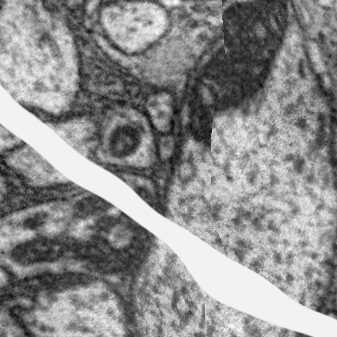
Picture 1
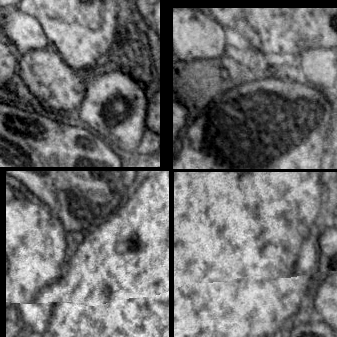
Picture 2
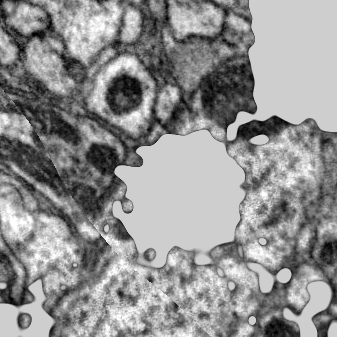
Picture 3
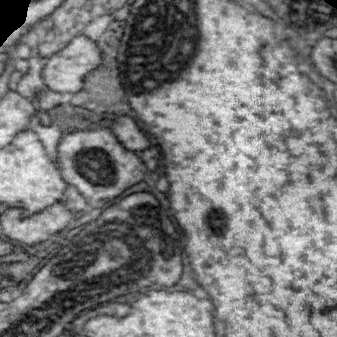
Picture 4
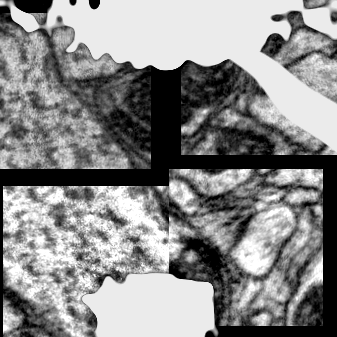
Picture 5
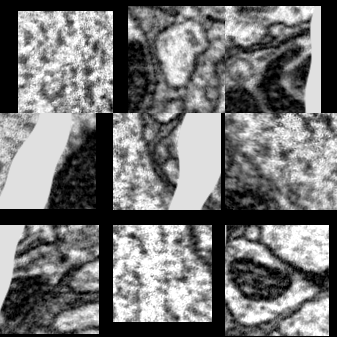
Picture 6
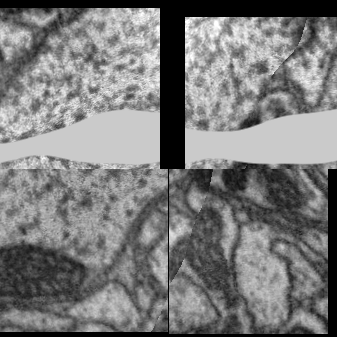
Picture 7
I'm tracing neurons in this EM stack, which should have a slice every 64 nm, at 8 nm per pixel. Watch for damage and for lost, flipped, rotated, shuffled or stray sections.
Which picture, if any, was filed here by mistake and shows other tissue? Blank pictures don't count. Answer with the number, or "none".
none

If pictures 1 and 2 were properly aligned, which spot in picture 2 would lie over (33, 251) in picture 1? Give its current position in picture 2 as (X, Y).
(12, 148)

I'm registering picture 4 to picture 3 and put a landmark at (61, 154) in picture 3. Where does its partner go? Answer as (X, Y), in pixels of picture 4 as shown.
(121, 250)

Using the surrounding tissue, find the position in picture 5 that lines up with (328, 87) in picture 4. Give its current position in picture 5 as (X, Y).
(36, 319)

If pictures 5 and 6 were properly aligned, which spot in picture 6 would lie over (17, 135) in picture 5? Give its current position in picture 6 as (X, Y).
(137, 286)

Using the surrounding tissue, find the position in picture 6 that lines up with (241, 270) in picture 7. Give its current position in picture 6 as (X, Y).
(301, 254)

